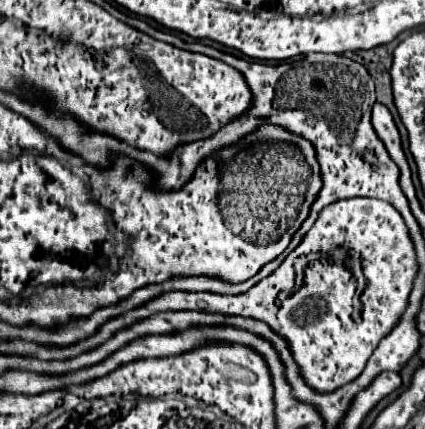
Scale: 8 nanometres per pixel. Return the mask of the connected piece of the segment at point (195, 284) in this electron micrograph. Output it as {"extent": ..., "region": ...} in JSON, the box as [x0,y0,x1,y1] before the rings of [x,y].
{"extent":[166,277,232,295],"region":[[[180,277],[180,281],[166,281],[168,289],[176,289],[176,291],[216,291],[218,295],[228,295],[228,287],[232,289],[232,285],[224,285],[222,281],[212,281],[210,277]]]}

